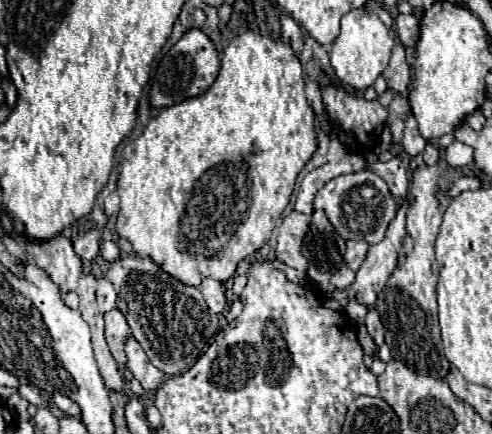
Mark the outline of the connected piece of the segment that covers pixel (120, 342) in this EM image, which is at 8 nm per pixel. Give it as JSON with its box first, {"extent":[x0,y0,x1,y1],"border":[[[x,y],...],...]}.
{"extent":[105,309,129,365],"border":[[[111,309],[109,313],[105,313],[105,339],[111,349],[111,355],[119,365],[127,363],[127,355],[123,349],[129,339],[129,333],[129,325],[119,309]]]}

